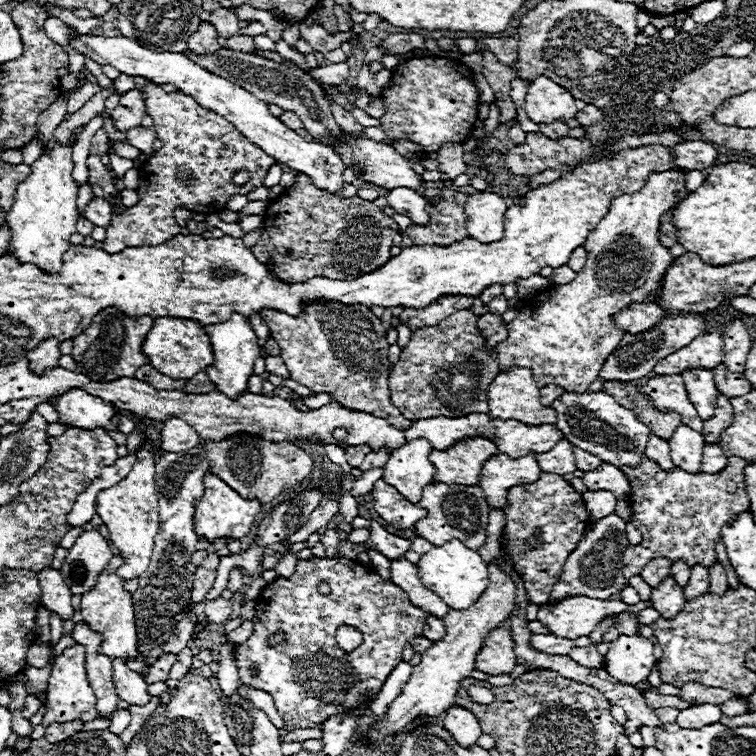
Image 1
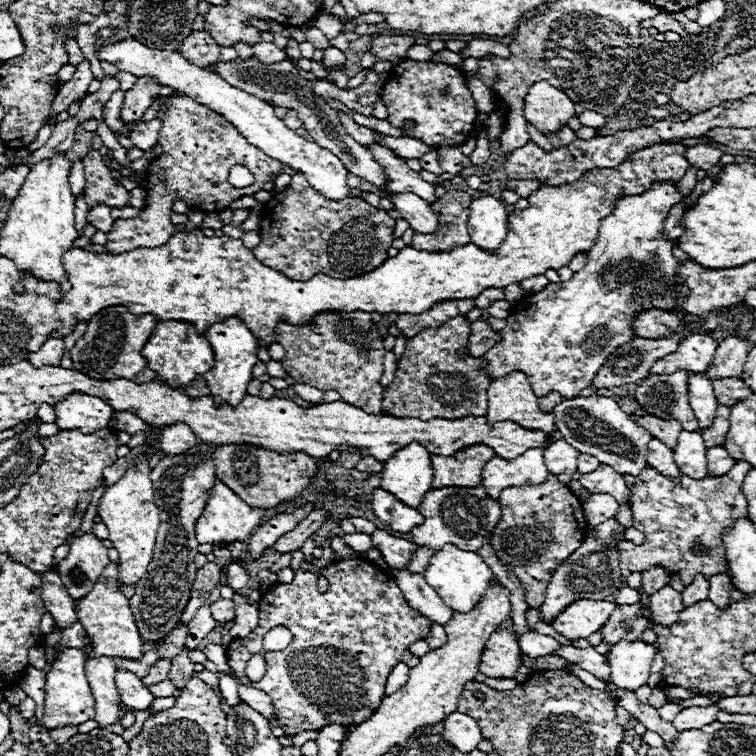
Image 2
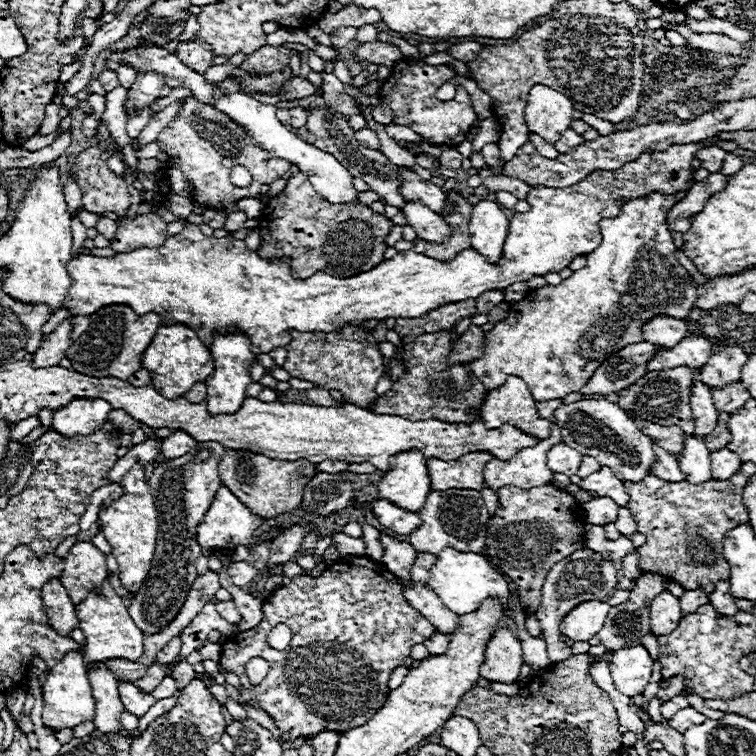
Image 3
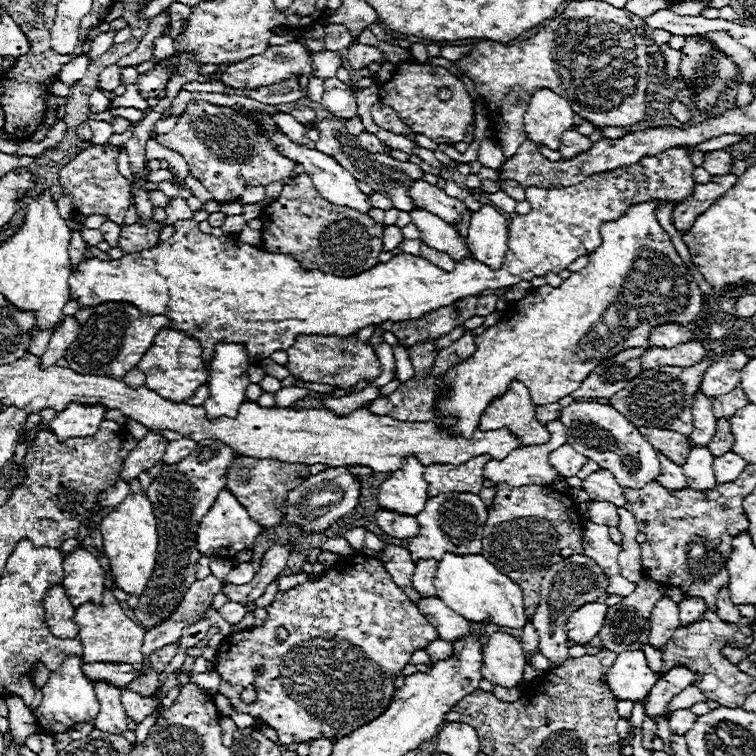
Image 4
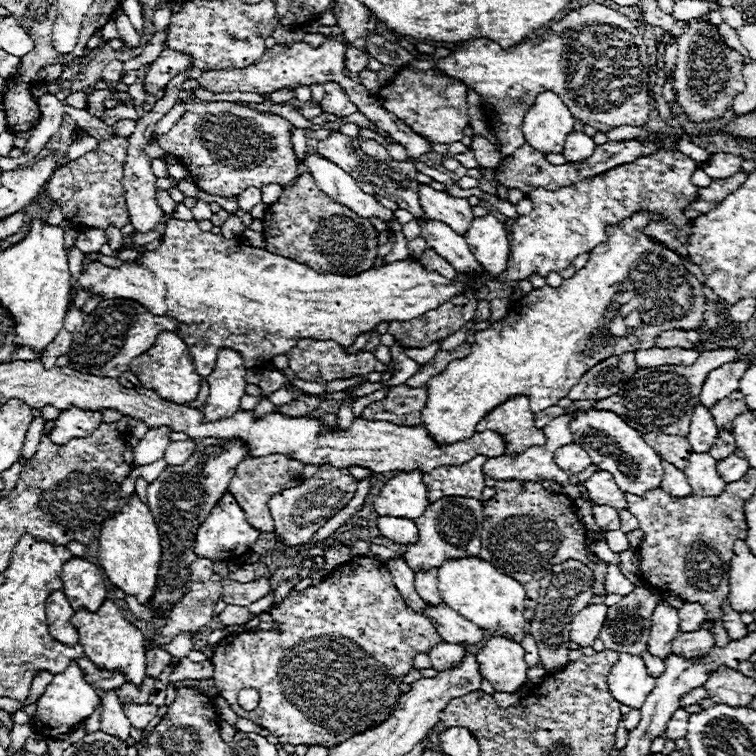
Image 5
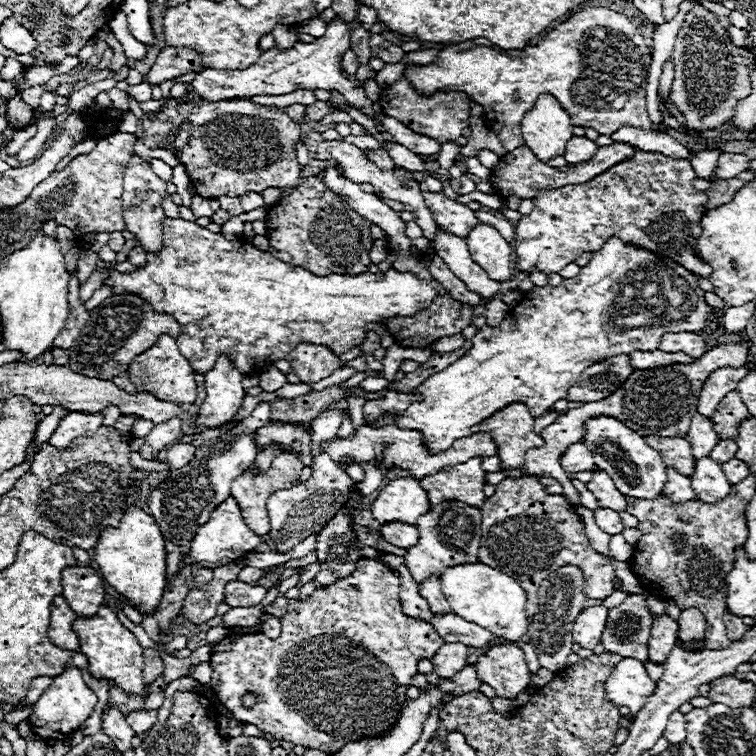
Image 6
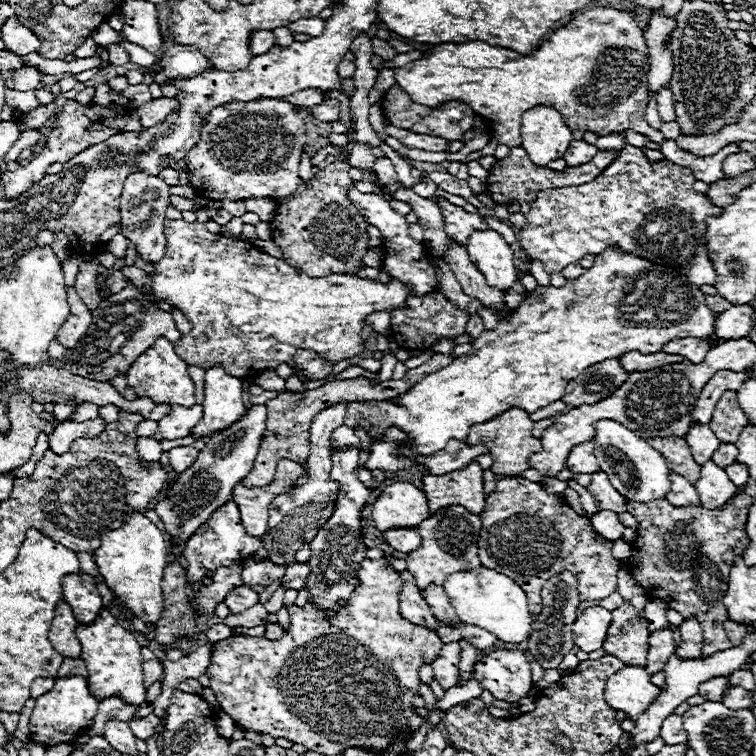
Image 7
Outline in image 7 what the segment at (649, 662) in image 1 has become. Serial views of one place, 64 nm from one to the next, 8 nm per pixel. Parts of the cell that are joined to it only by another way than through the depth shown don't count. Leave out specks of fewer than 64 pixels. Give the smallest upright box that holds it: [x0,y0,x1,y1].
[604,666,660,722]

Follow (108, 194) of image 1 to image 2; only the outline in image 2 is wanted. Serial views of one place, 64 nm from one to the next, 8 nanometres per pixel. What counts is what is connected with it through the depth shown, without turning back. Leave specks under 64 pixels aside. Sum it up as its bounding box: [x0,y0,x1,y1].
[82,150,128,208]

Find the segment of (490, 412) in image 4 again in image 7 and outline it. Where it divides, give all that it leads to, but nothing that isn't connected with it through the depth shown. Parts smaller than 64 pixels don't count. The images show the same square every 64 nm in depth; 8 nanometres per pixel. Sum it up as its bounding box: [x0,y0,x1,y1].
[466,408,542,476]

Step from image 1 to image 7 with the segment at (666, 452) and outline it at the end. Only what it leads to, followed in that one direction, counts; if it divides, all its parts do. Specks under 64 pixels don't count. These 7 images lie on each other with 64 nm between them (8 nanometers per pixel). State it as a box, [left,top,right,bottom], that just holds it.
[666,472,700,506]

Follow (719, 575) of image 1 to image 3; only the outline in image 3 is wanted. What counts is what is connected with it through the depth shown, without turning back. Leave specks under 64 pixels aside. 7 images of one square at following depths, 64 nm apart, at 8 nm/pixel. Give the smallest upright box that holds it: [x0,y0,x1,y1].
[710,582,738,616]

